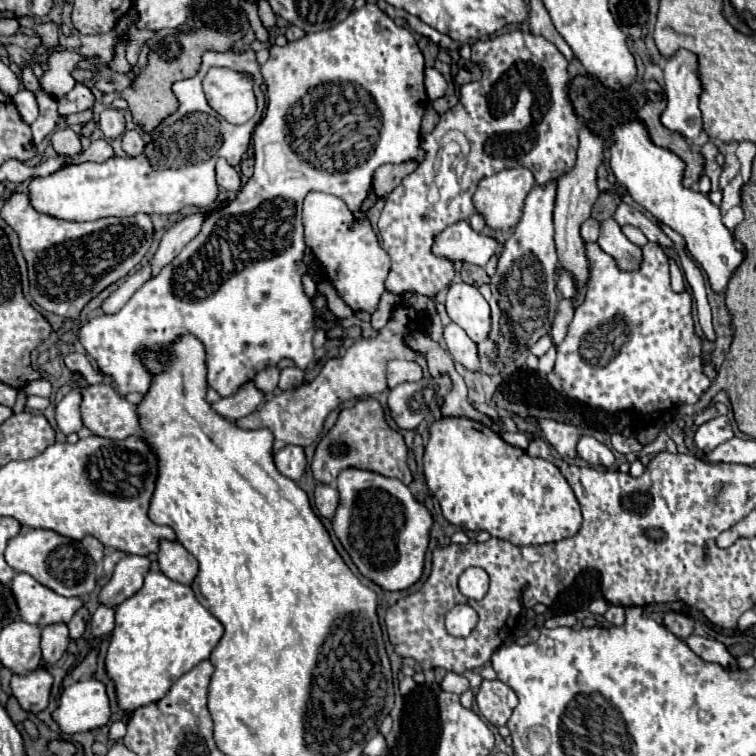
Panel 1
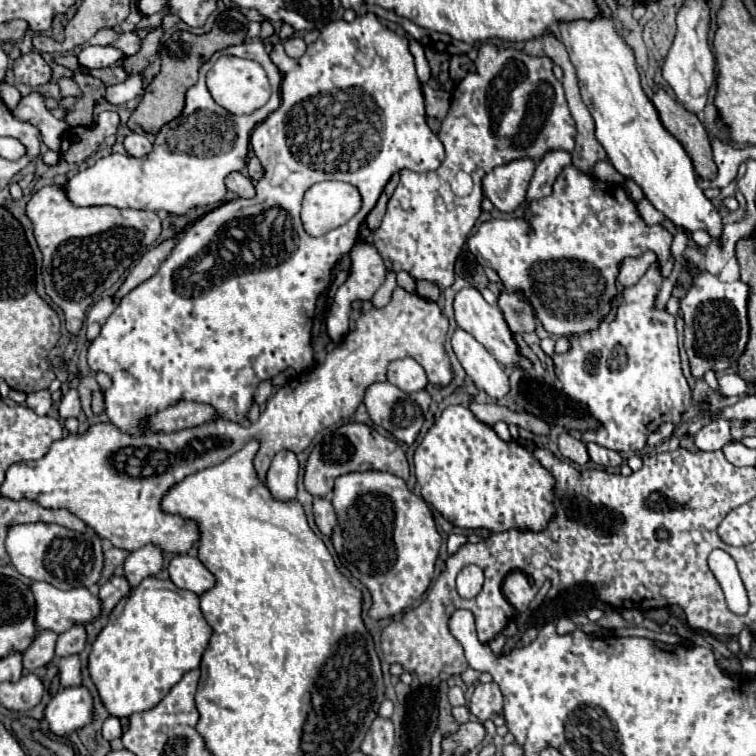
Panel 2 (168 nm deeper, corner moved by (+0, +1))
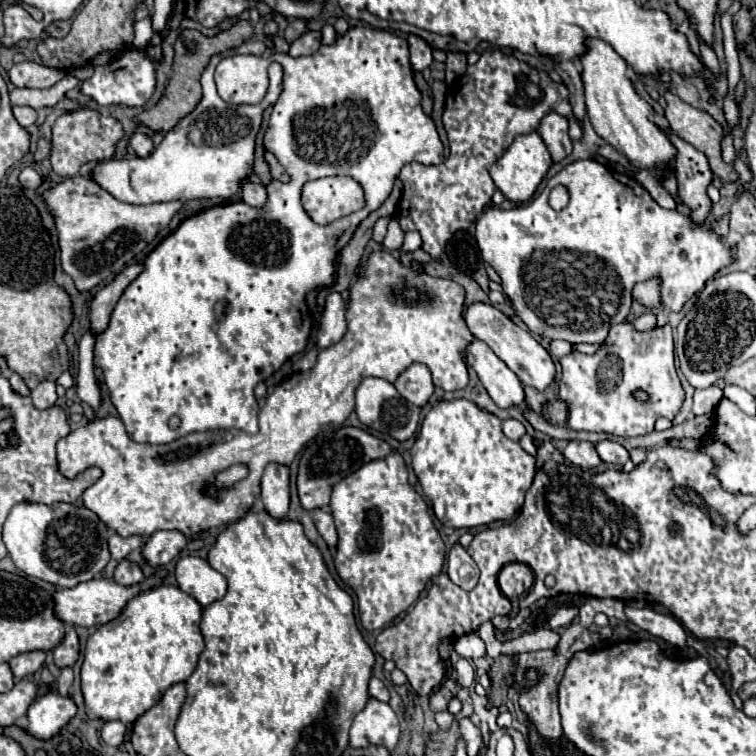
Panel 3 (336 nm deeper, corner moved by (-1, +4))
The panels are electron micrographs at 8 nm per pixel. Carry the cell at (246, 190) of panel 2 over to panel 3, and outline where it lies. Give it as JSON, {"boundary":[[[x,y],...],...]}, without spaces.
{"boundary":[[[251,180],[243,182],[243,202],[253,208],[263,208],[267,202],[267,190],[263,184],[255,184]]]}

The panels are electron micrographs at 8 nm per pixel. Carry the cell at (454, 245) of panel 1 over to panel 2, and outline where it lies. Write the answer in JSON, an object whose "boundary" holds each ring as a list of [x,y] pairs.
{"boundary":[[[568,165],[568,167],[560,173],[560,177],[556,179],[556,183],[554,183],[554,193],[552,193],[550,197],[544,197],[544,199],[540,199],[540,201],[534,201],[534,203],[530,205],[530,211],[534,213],[534,217],[532,217],[532,221],[530,221],[530,225],[534,227],[534,235],[528,235],[528,233],[526,233],[528,223],[524,221],[524,217],[520,217],[520,219],[490,219],[490,221],[486,221],[486,223],[480,225],[478,233],[468,235],[466,245],[468,245],[468,251],[476,257],[476,261],[478,261],[482,267],[492,267],[492,269],[500,275],[502,285],[504,285],[506,289],[510,289],[510,291],[520,289],[520,291],[524,293],[524,297],[536,307],[536,315],[538,315],[538,319],[542,321],[544,329],[546,329],[548,333],[552,333],[552,335],[572,337],[572,335],[576,335],[576,333],[590,331],[590,329],[594,329],[594,327],[600,323],[600,319],[610,311],[610,301],[616,297],[616,275],[618,275],[618,265],[620,265],[620,261],[622,261],[624,257],[638,257],[640,253],[644,253],[644,251],[650,249],[650,251],[656,251],[656,255],[658,255],[660,259],[670,259],[672,235],[670,235],[664,227],[660,227],[660,225],[646,227],[644,221],[638,217],[636,205],[632,203],[632,199],[628,197],[628,193],[624,191],[622,185],[618,185],[618,183],[604,183],[604,181],[600,181],[600,179],[596,179],[596,177],[590,177],[590,175],[582,173],[582,171],[578,171],[578,169],[572,167],[572,165]]]}

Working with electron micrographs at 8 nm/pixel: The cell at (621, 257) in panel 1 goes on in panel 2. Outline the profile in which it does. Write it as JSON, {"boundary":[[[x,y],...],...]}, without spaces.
{"boundary":[[[646,251],[646,255],[638,255],[638,259],[634,259],[634,257],[624,259],[622,267],[618,267],[618,283],[622,287],[634,285],[648,271],[648,267],[654,261],[658,261],[658,259],[656,259],[656,255],[652,251]]]}

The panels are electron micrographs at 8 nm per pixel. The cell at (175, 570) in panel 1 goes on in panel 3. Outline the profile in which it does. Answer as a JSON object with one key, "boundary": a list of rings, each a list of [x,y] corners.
{"boundary":[[[199,556],[181,558],[177,562],[175,576],[179,588],[191,598],[195,598],[203,608],[207,604],[213,604],[215,600],[221,600],[227,592],[225,576],[219,574],[215,568],[211,568],[209,562]]]}

